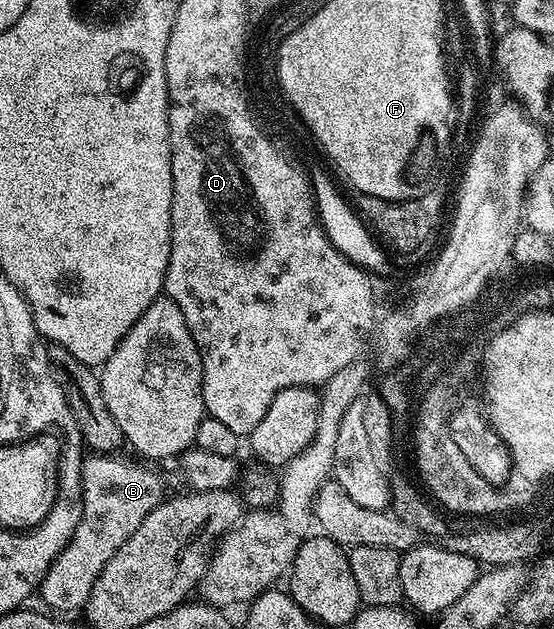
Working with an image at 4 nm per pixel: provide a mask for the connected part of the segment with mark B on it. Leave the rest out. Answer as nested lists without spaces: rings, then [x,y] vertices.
[[[92,453],[87,456],[80,470],[80,484],[82,485],[82,509],[80,510],[80,520],[74,529],[74,537],[66,544],[57,559],[50,565],[50,569],[44,574],[44,580],[41,581],[38,588],[38,599],[41,599],[48,608],[56,613],[64,613],[60,611],[76,611],[79,612],[84,604],[88,602],[90,593],[94,589],[94,581],[102,573],[102,569],[106,569],[106,561],[110,561],[110,557],[114,557],[114,553],[118,553],[118,549],[122,549],[122,545],[126,545],[126,541],[130,541],[130,533],[134,533],[134,529],[138,529],[138,525],[142,525],[142,521],[146,521],[146,517],[155,509],[159,503],[163,503],[166,498],[164,492],[164,479],[156,471],[151,471],[143,462],[137,461],[135,458],[123,459],[123,454],[120,453]]]

